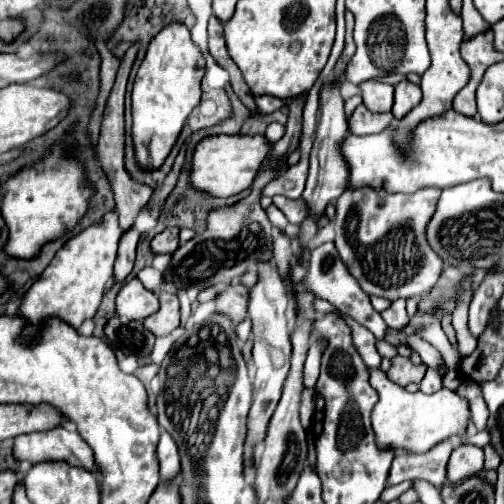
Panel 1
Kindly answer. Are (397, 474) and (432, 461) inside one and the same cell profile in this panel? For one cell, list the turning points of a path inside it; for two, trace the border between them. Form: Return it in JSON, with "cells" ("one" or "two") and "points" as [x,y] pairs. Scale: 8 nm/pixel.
{"cells":"one","points":[[415,471]]}

